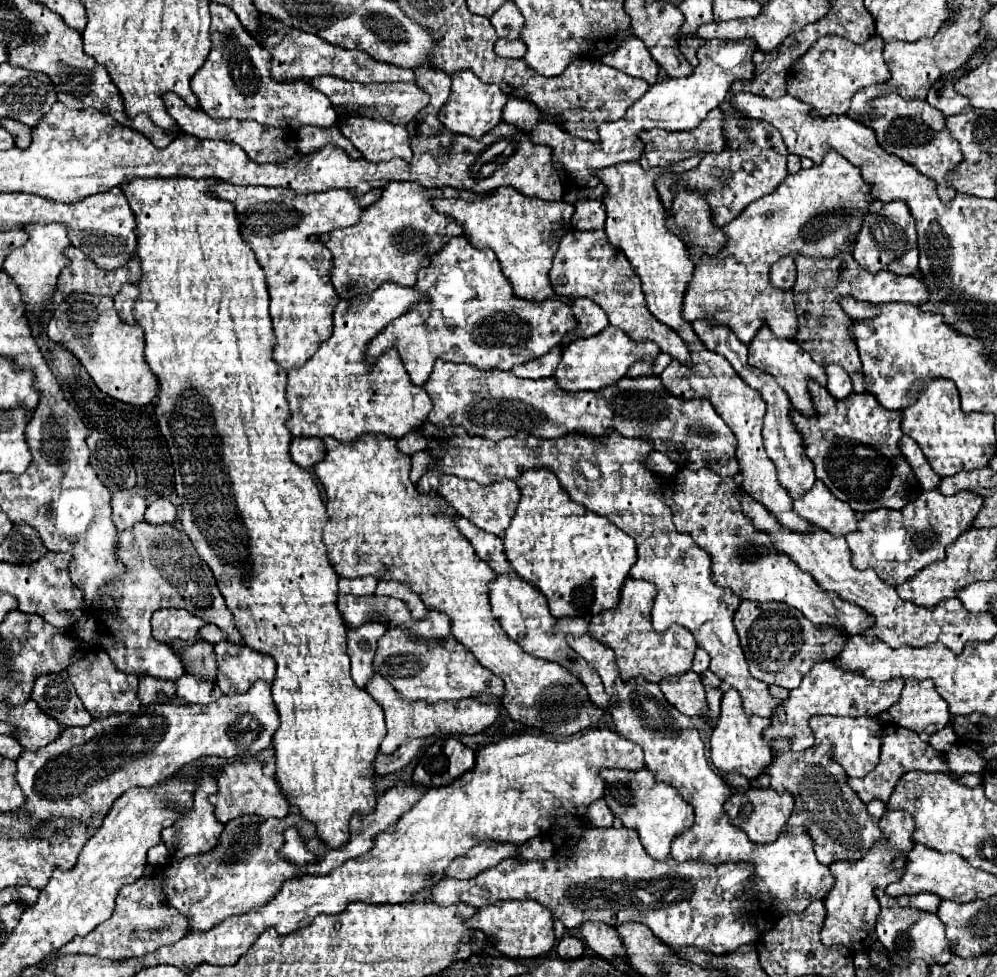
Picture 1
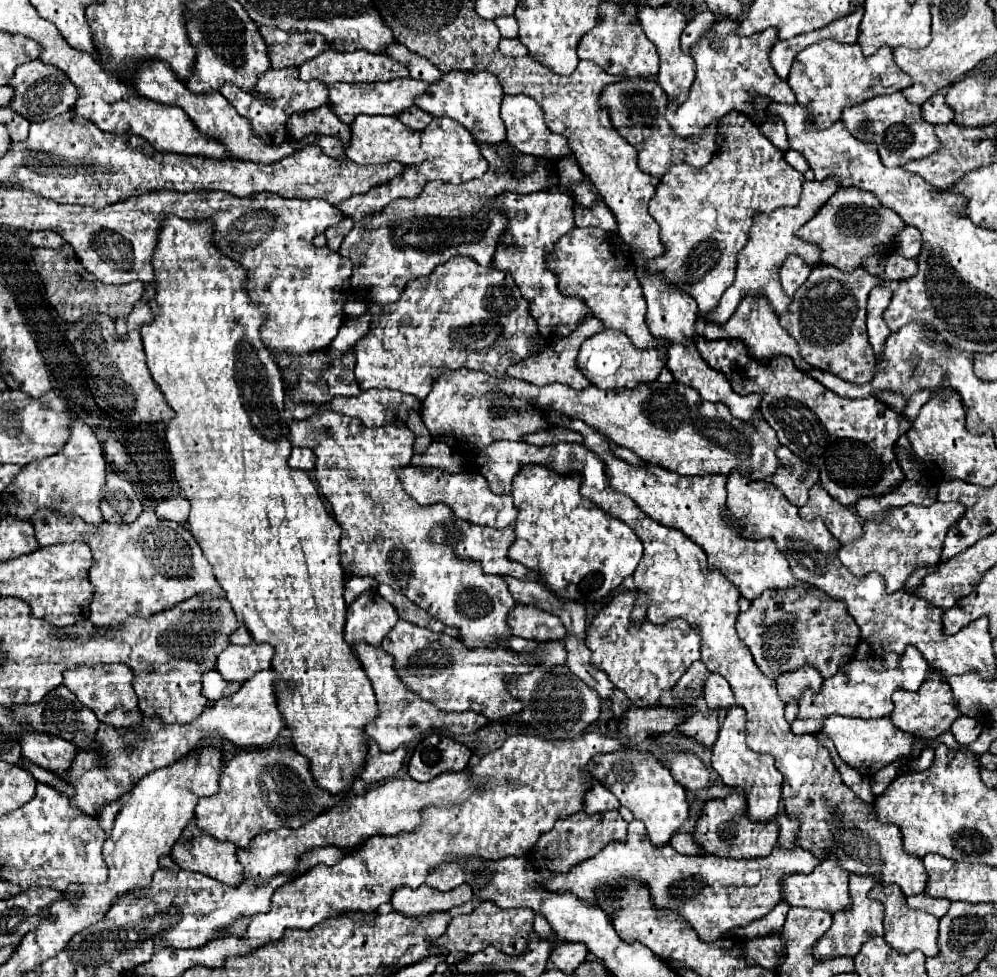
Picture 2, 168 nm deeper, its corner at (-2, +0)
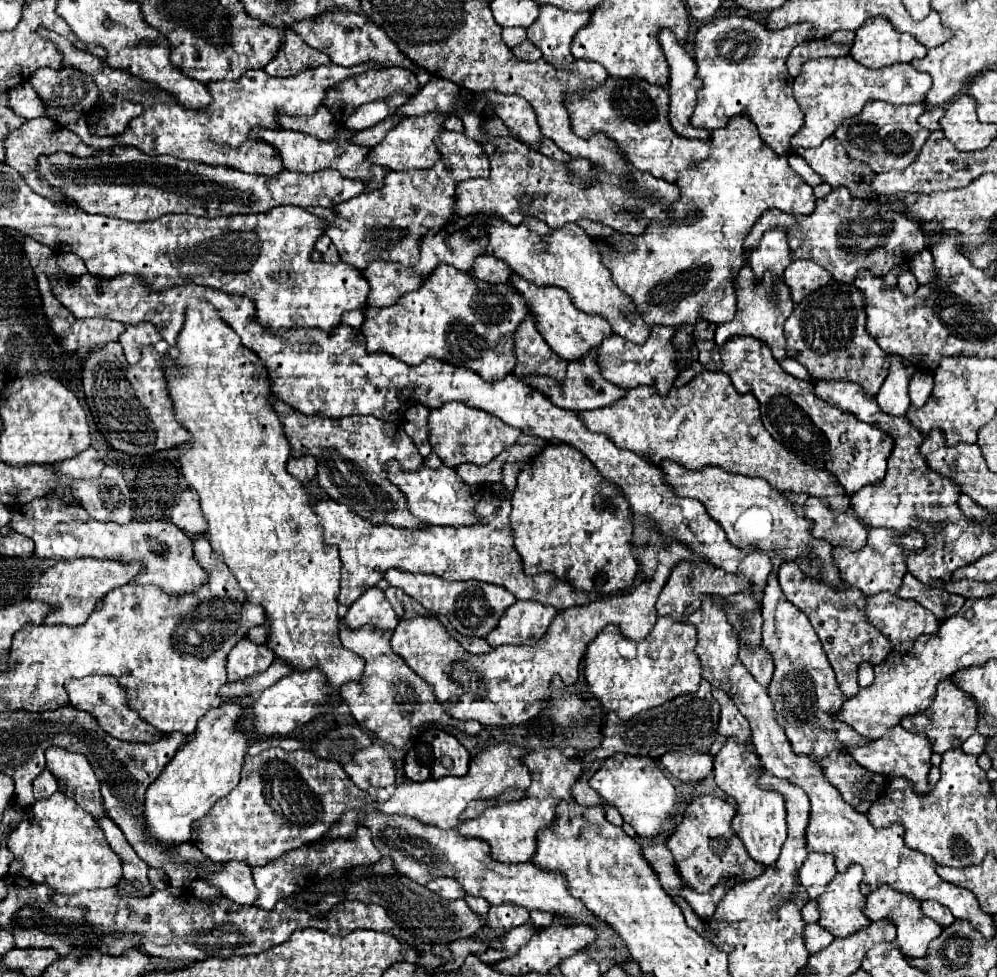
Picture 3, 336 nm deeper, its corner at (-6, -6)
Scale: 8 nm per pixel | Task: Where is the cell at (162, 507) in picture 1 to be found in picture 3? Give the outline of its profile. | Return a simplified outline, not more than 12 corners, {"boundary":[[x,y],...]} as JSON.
{"boundary":[[186,490],[172,510],[172,524],[188,534],[206,532],[198,494]]}

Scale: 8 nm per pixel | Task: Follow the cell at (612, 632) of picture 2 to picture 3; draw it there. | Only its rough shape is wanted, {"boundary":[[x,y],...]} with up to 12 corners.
{"boundary":[[660,618],[642,642],[608,624],[586,682],[630,720],[696,692],[692,624]]}

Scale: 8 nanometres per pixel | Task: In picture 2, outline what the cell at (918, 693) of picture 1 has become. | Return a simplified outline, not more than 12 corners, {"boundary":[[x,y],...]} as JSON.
{"boundary":[[948,682],[896,690],[890,720],[936,740],[962,716]]}

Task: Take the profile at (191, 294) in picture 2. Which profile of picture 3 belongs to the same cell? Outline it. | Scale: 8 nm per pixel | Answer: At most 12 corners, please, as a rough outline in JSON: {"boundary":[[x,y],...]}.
{"boundary":[[188,300],[164,372],[204,536],[266,646],[338,692],[338,548],[272,380]]}

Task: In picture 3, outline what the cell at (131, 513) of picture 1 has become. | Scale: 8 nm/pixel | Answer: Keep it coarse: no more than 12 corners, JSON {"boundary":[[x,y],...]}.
{"boundary":[[116,466],[74,482],[74,496],[100,522],[128,524],[132,492]]}

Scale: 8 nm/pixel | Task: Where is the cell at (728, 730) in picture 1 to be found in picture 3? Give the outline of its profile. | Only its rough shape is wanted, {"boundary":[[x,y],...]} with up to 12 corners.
{"boundary":[[730,736],[714,756],[736,800],[734,832],[774,866],[786,840],[782,794],[758,786],[760,756]]}

